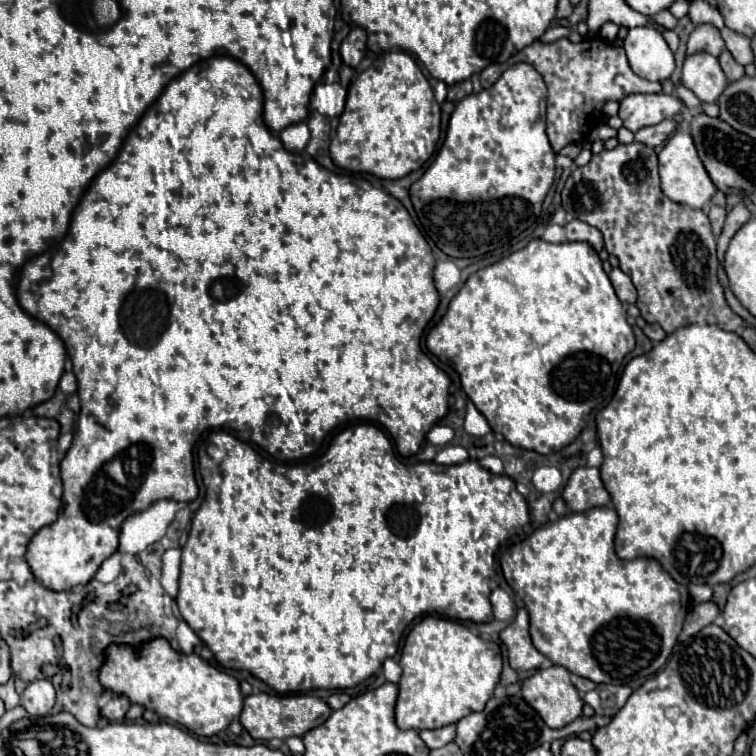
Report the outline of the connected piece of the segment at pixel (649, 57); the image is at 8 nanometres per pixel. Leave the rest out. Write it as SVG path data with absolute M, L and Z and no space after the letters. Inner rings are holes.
M652 27L628 29L622 43L632 71L648 81L664 81L674 73L674 55L664 37Z

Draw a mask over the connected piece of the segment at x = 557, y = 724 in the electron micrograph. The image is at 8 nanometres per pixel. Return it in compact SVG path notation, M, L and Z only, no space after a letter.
M554 665L548 669L538 669L530 679L526 679L522 683L522 697L528 699L530 707L536 707L536 711L540 713L544 723L548 723L548 727L552 727L552 729L562 729L564 725L582 717L584 701L580 697L580 693L576 691L576 687L572 685L570 673L560 665Z

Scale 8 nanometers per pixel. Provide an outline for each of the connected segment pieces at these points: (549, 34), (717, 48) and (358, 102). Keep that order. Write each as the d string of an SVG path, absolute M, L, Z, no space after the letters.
M552 26L542 35L540 40L544 43L551 43L554 40L568 36L570 32L570 28L564 26Z
M702 23L690 33L688 55L696 53L696 51L708 51L708 53L718 57L722 49L724 49L724 39L720 37L720 31L714 25Z
M390 51L356 75L336 137L330 143L332 161L348 171L400 179L420 169L436 151L440 139L440 105L418 61L406 51Z

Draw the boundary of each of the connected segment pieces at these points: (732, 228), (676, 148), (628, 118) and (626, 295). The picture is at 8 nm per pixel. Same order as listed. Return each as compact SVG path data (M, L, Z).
M738 203L738 205L728 213L726 223L724 223L724 229L722 229L720 237L718 237L718 261L720 261L720 263L724 261L724 253L726 253L726 249L728 249L730 239L734 237L734 233L736 233L750 217L752 217L752 215L750 215L750 211L744 207L744 203Z
M676 131L668 137L668 141L664 143L662 151L658 153L658 161L660 161L660 181L662 181L662 191L676 203L680 205L688 205L692 209L704 209L710 201L710 197L716 193L716 187L710 179L710 175L706 173L692 135L684 133L684 131Z
M630 93L620 101L618 117L624 121L624 127L630 131L638 131L648 125L656 125L662 119L674 117L682 109L682 101L678 97L658 93L658 95L642 95Z
M618 267L612 269L610 271L610 281L612 281L612 285L616 289L616 295L622 303L636 303L636 289L632 285L632 279L626 273L622 273L622 269L618 269Z

